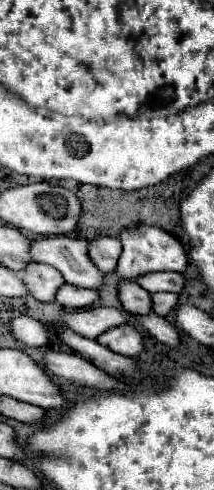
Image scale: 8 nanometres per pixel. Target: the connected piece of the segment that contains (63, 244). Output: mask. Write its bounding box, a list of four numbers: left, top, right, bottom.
[29,236,103,288]

